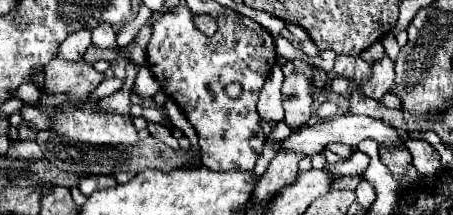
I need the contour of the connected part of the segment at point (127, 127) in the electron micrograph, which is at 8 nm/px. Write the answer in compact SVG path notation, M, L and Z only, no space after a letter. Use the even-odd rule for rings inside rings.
M54 58L46 68L46 84L44 90L50 94L66 94L66 100L56 108L56 114L52 116L54 132L68 136L76 142L88 142L88 144L136 144L138 142L138 130L134 126L134 120L130 114L112 114L98 108L98 100L92 98L92 92L96 86L104 80L104 74L96 72L90 64L84 60L80 62L66 62Z

